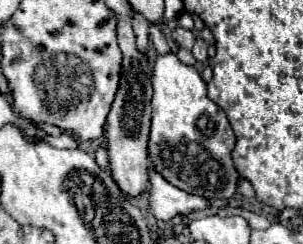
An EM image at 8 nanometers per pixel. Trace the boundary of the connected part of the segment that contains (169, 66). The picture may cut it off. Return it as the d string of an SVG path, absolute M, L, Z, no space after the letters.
M177 53L159 55L153 67L153 117L149 135L149 159L157 173L171 185L207 199L231 199L239 173L231 163L235 145L225 111L207 97L207 85L193 65L179 61Z

